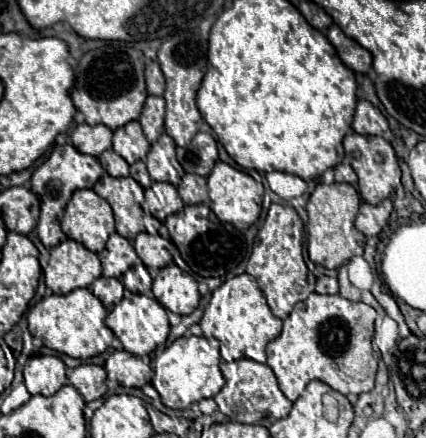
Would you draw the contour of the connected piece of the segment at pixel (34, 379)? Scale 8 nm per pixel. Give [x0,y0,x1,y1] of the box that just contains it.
[24,355,66,395]

